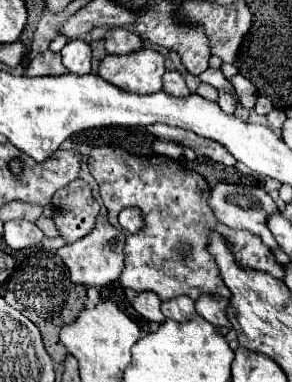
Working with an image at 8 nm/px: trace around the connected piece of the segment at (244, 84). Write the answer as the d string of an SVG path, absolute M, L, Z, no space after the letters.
M234 75L231 83L239 97L239 102L245 108L253 109L258 98L255 86L243 75Z

